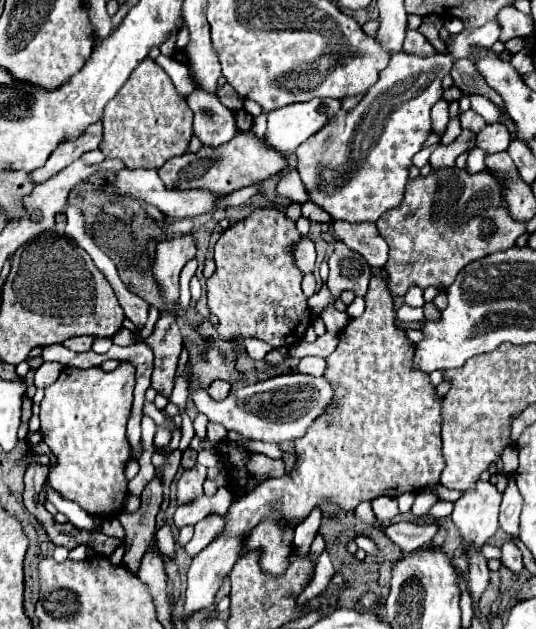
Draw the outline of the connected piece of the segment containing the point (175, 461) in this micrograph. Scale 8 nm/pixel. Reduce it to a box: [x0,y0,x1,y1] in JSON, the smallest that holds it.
[152,449,182,510]

